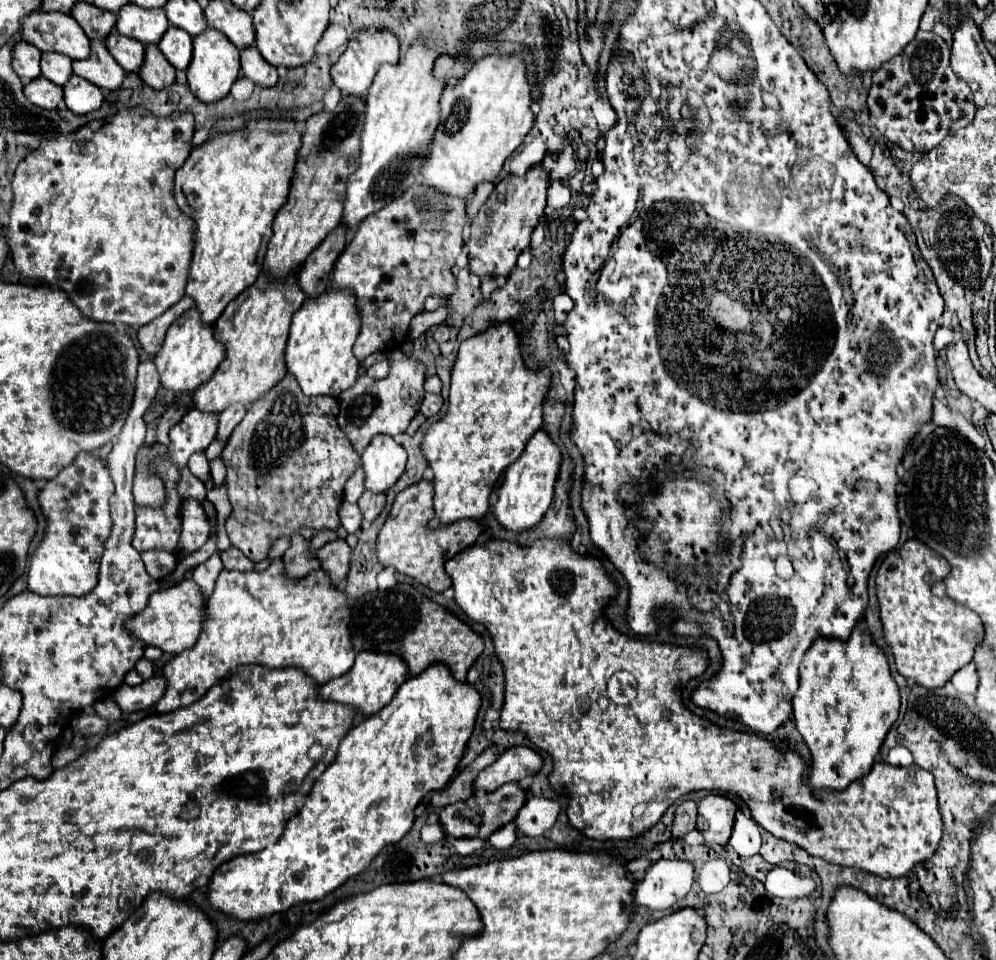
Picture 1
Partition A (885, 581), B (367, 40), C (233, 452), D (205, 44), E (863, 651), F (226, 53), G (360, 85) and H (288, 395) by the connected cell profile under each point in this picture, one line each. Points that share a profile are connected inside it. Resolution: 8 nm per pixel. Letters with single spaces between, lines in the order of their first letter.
A
B G
C H
D F
E

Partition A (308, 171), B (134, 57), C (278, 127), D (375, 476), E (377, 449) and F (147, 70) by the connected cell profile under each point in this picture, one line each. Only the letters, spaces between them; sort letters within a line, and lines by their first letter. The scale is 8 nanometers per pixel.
A
B
C
D E
F

